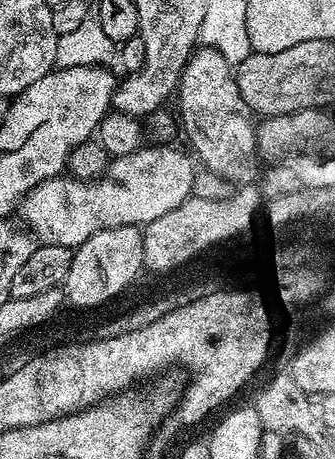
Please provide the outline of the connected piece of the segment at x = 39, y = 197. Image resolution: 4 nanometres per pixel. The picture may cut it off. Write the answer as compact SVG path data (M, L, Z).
M142 145L134 153L115 156L107 164L103 175L94 179L73 179L61 173L54 179L41 179L37 187L29 187L19 200L19 222L43 245L58 245L75 249L94 233L107 227L134 227L145 225L176 209L192 197L192 181L198 172L192 167L194 159L187 150L179 151L172 145Z

